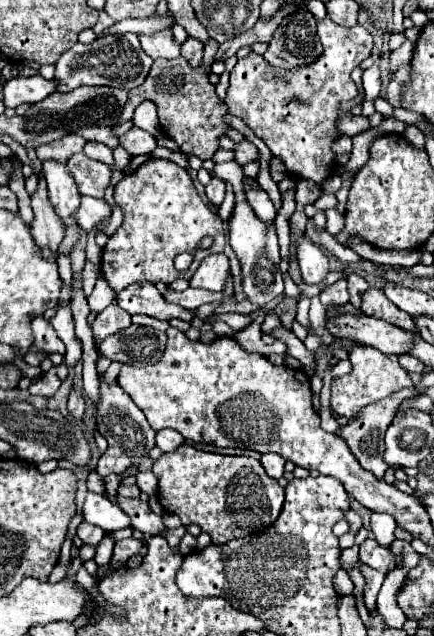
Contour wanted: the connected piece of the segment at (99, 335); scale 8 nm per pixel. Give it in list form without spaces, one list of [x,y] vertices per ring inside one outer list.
[[[109,305],[107,309],[103,309],[95,323],[93,323],[93,335],[99,341],[103,341],[107,335],[113,335],[125,327],[131,325],[131,315],[125,313],[119,305]]]

